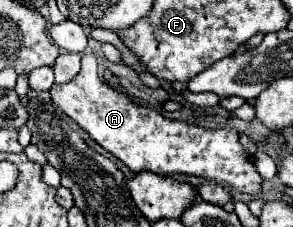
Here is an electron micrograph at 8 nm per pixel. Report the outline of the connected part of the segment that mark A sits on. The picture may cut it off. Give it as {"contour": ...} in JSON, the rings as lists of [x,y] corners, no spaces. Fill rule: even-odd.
{"contour":[[[83,54],[81,72],[67,84],[53,84],[51,98],[97,144],[109,150],[135,174],[143,170],[155,172],[159,176],[187,174],[209,182],[227,184],[249,196],[261,194],[263,178],[255,168],[253,156],[241,146],[237,130],[199,128],[131,102],[127,94],[115,92],[99,78],[95,54]]]}

